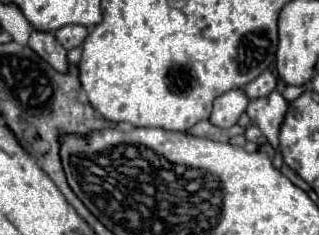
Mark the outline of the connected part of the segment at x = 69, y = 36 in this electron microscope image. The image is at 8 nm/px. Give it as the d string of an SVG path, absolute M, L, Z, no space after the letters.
M63 26L55 32L55 38L63 48L71 50L83 44L83 40L87 38L87 28L85 26Z

